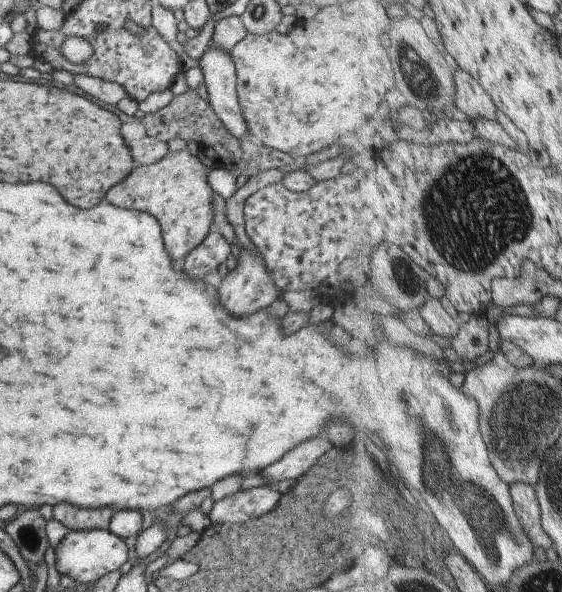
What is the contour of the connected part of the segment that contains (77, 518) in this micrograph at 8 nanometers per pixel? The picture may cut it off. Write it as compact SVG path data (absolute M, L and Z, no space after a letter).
M54 505L52 507L54 519L62 523L69 530L107 529L108 519L112 515L110 507L100 509L80 509L74 505Z

